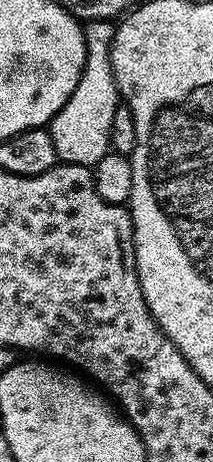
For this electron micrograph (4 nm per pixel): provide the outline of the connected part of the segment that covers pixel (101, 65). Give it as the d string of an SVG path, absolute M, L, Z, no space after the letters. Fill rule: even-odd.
M91 19L83 25L88 59L84 62L84 70L70 100L50 123L56 156L61 163L92 168L98 160L102 160L102 156L110 152L110 124L118 105L111 51L115 27L115 23L109 19Z

